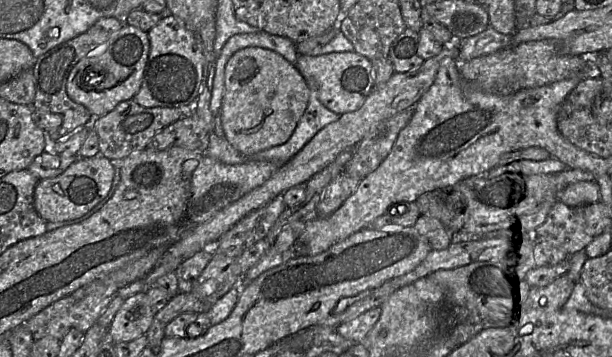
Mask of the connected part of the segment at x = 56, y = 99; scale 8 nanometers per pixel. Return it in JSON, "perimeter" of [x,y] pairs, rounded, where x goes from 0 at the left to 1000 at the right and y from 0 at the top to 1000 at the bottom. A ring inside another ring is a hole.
{"perimeter":[[[165,50],[141,90],[93,126],[57,165],[51,188],[57,235],[57,272],[51,303],[54,308],[95,319],[100,328],[98,353],[88,367],[75,370],[80,389],[92,395],[105,381],[111,381],[131,356],[147,356],[154,331],[150,331],[145,311],[136,294],[118,283],[111,272],[108,261],[108,227],[119,188],[134,162],[147,154],[154,137],[168,134],[199,73],[203,73],[203,64],[190,50]]]}

